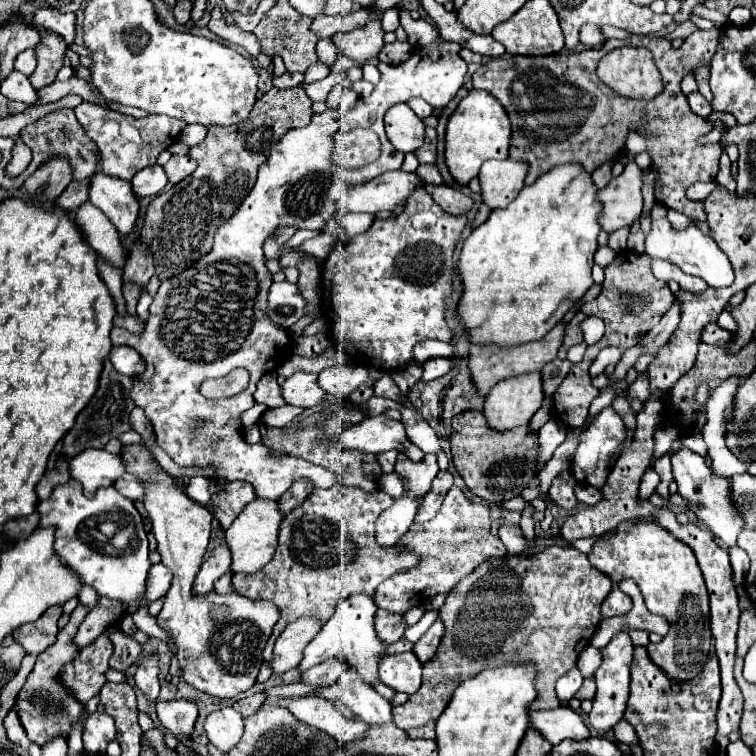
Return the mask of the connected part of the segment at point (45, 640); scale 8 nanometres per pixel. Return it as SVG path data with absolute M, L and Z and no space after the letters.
M63 606L47 608L39 620L23 624L13 632L13 640L19 642L27 654L41 654L57 638L57 620L63 614Z

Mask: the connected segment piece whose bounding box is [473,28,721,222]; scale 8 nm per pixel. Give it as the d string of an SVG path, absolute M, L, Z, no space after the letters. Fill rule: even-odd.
M697 30L689 38L685 38L681 48L671 48L671 42L661 38L661 36L635 36L631 34L627 40L607 40L601 48L591 48L585 52L559 52L551 56L501 56L493 58L487 64L483 64L475 74L473 74L473 88L475 90L485 90L493 98L499 100L499 104L505 108L509 120L511 120L511 148L509 148L509 158L527 162L529 172L525 176L525 184L533 184L541 174L549 172L555 166L561 164L581 164L585 172L593 172L601 164L613 160L619 152L625 150L625 140L629 132L639 132L649 138L649 154L651 154L651 170L657 172L655 180L655 198L659 204L673 208L677 212L683 212L689 218L705 220L703 218L703 204L701 202L691 202L685 192L693 182L709 182L715 180L717 170L719 170L719 154L721 146L719 144L707 144L707 146L697 146L697 138L705 136L711 132L713 124L709 124L705 118L699 118L697 114L691 114L691 108L687 106L687 98L681 92L681 80L691 74L695 76L695 70L701 64L709 64L717 52L719 44L719 30ZM625 42L633 46L645 46L647 50L653 52L655 60L663 62L665 66L665 76L667 76L667 86L665 92L659 94L649 102L649 106L641 106L635 100L623 100L619 96L613 96L611 88L607 88L595 74L597 62L611 50L625 46Z

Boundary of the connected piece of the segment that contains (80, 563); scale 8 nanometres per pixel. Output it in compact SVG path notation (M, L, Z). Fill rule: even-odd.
M73 478L65 484L53 486L53 492L47 500L41 500L37 506L39 512L39 526L55 526L55 554L63 566L67 566L71 572L75 572L85 584L93 586L97 594L107 594L109 598L119 598L123 602L135 602L137 598L143 598L145 594L145 578L151 568L149 562L149 548L147 548L147 536L143 530L143 520L137 508L129 498L119 494L113 486L99 488L93 498L87 498ZM111 510L125 512L131 516L131 522L135 526L137 534L137 548L135 552L123 552L111 546L109 538L101 534L99 522L105 514Z

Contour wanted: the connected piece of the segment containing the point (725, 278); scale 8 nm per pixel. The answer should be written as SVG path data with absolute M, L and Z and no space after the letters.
M657 218L651 222L651 230L645 238L645 252L651 258L661 258L677 264L683 272L703 278L711 288L725 288L733 282L733 270L727 256L719 250L713 238L705 236L695 224L689 224L685 230L677 230L671 226L667 218Z

